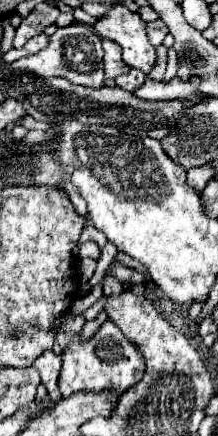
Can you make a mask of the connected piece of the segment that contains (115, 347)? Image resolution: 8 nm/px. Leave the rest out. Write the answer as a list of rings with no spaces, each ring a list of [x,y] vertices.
[[[111,319],[105,321],[91,339],[83,343],[75,343],[73,339],[69,347],[63,349],[61,359],[63,359],[63,367],[59,375],[59,389],[63,397],[69,397],[77,391],[85,391],[85,393],[113,391],[119,395],[143,377],[143,357],[139,355],[139,349],[121,335],[119,327]]]

